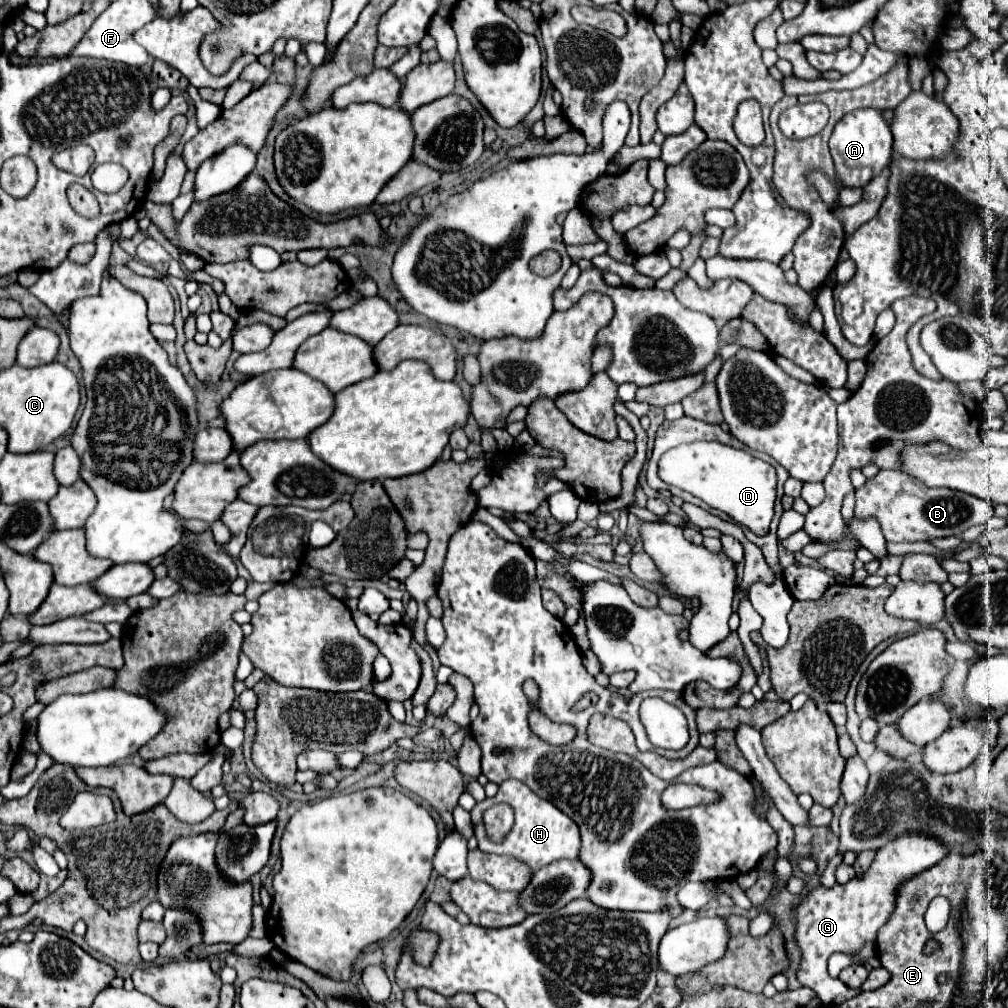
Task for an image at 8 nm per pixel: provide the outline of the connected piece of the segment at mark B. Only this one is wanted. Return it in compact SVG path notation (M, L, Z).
M880 469L876 477L868 479L856 491L856 509L854 519L874 517L880 523L880 529L886 541L926 541L932 537L962 535L972 525L986 523L992 517L992 505L976 495L966 495L954 489L932 489L926 487L912 475L892 469Z

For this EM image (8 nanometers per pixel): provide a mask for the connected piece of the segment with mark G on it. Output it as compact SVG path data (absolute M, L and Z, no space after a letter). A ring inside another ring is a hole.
M908 831L906 835L898 835L898 839L890 841L886 847L878 851L874 863L864 875L850 879L846 885L836 883L832 889L814 889L798 907L796 939L798 947L802 949L802 963L798 971L800 983L804 987L814 989L824 1005L844 1003L846 999L858 995L858 989L846 987L840 979L828 975L828 957L834 951L858 951L866 941L876 941L878 929L888 921L894 909L898 885L908 877L928 867L934 867L946 855L948 847L942 847L942 843L938 843L938 837Z

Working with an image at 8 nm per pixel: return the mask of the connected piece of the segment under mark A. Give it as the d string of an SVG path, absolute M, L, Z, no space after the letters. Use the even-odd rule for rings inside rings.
M858 109L850 115L844 115L830 137L830 153L836 165L838 179L848 185L866 185L872 177L876 177L892 159L892 133L888 121L884 119L882 111L878 109Z

